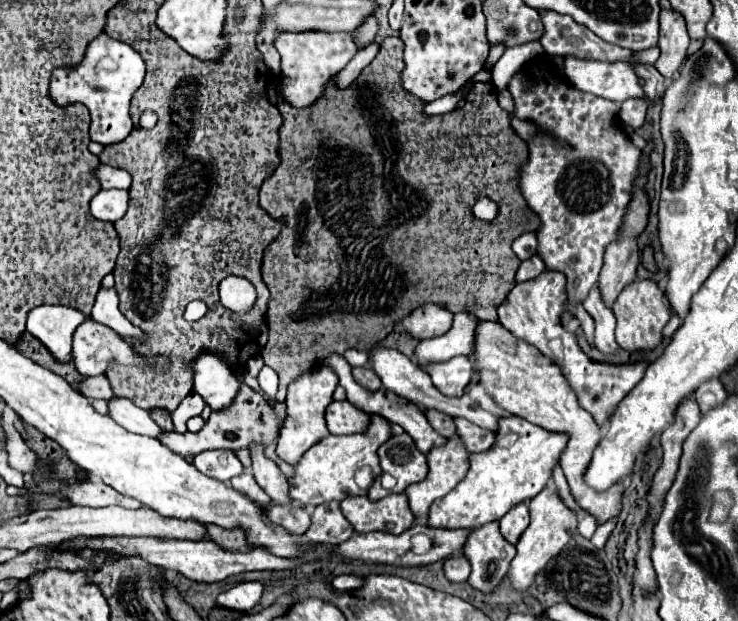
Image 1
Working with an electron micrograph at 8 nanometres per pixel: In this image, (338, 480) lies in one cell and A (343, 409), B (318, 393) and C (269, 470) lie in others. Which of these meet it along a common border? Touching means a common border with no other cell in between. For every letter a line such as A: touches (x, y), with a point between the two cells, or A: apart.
A: touches (353, 433)
B: touches (311, 446)
C: touches (288, 490)

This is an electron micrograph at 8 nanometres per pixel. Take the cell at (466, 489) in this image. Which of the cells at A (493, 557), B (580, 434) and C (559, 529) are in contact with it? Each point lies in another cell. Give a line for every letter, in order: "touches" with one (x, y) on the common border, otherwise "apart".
A: touches (485, 524)
B: touches (546, 430)
C: touches (539, 492)

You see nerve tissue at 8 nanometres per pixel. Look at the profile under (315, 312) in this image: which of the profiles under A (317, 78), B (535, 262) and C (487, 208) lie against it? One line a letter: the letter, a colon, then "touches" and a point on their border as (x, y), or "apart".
A: touches (305, 105)
B: touches (515, 273)
C: touches (476, 201)

